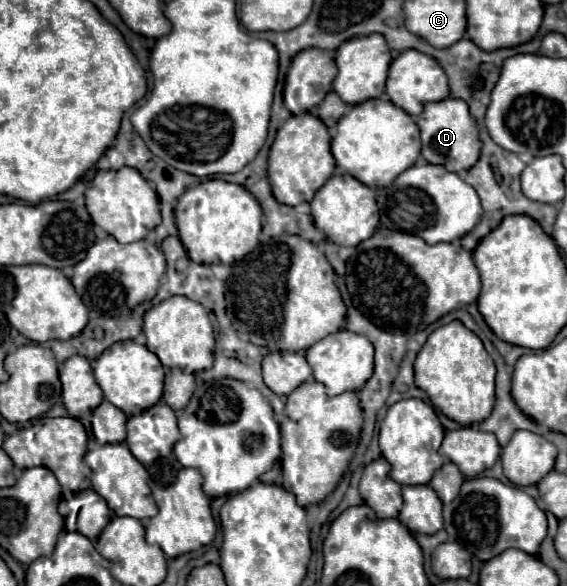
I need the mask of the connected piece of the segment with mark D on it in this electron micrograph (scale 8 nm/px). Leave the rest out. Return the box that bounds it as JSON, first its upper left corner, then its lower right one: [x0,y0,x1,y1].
[417,98,481,172]

